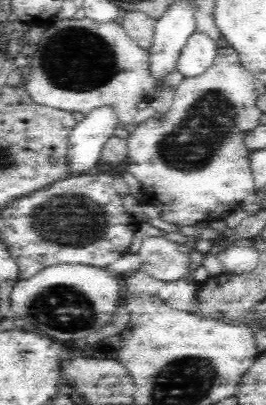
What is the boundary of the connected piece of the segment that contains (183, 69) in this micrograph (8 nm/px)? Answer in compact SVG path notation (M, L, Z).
M194 32L188 38L186 46L182 48L182 54L178 56L176 70L180 74L184 74L186 78L194 78L198 74L204 74L212 66L218 50L220 50L220 46L208 34Z

